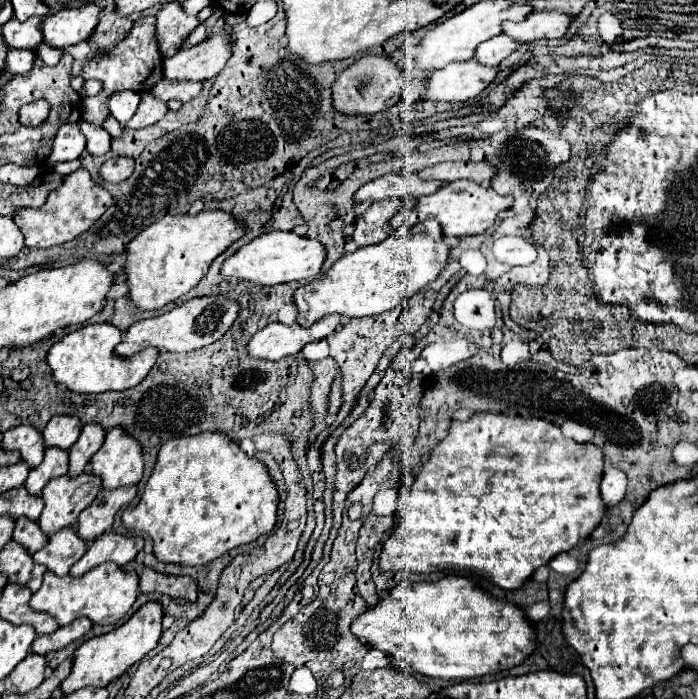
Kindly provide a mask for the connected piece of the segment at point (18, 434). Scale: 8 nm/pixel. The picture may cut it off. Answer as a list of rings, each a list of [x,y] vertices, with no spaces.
[[[16,426],[2,434],[4,452],[18,452],[28,468],[36,468],[44,456],[42,434],[34,426]]]

